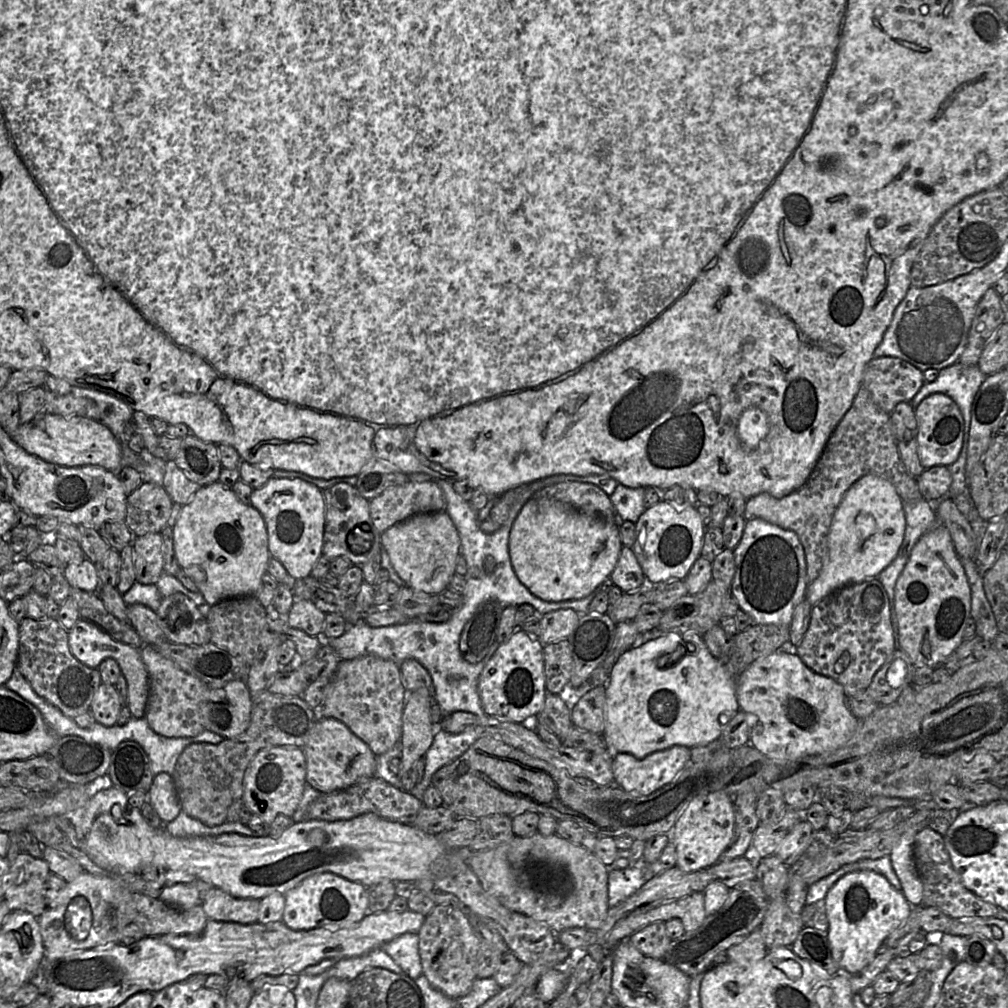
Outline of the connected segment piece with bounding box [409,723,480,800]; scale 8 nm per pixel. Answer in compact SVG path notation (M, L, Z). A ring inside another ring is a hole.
M436 724L435 735L430 748L424 755L424 774L416 785L409 791L410 794L422 799L425 790L431 785L434 773L444 765L462 755L480 737L479 731L473 726L467 726L462 732L448 733Z

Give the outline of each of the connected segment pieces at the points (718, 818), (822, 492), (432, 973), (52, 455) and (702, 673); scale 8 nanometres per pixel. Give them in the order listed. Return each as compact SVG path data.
M723 791L693 798L678 817L670 835L676 850L676 866L686 873L716 864L735 832L734 798Z
M861 385L850 409L831 434L820 458L806 483L783 498L760 493L746 501L744 518L761 518L786 530L794 531L805 551L808 582L820 574L828 553L828 535L834 514L848 489L867 474L880 475L889 480L904 502L924 499L918 478L911 476L902 462L892 432L889 413L881 410L870 392Z
M435 905L425 917L418 936L418 950L424 975L432 987L450 998L468 994L476 976L480 939L467 916L451 905Z
M49 414L37 423L20 424L9 435L26 452L50 463L64 467L100 466L115 475L122 470L122 446L100 420Z
M668 632L630 648L616 661L606 685L603 735L609 751L643 759L675 745L691 749L720 739L724 725L739 710L736 677L710 653L702 635Z

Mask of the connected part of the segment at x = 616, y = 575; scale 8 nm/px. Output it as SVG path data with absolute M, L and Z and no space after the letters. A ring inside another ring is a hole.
M624 545L610 578L613 585L619 587L624 593L636 591L647 583L633 550Z

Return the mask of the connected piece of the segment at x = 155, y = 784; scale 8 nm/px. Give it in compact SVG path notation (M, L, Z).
M164 772L154 776L147 792L147 801L156 810L163 823L173 821L182 810L173 777Z

